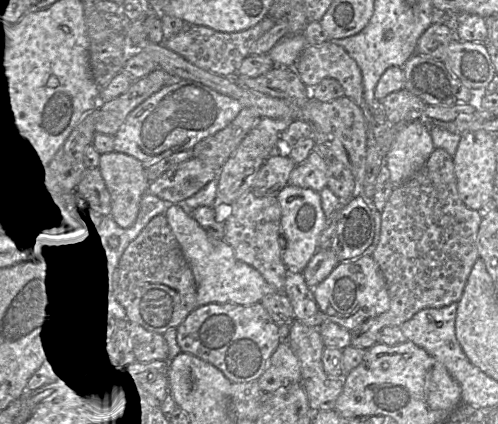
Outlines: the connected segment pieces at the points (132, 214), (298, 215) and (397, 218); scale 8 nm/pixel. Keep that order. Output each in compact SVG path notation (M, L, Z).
M114 151L101 154L99 169L112 198L113 217L122 228L131 228L150 184L146 167L137 158Z
M287 185L277 194L277 200L281 208L281 233L287 244L282 253L283 263L287 271L303 274L318 250L320 234L327 224L320 194L311 189Z
M435 148L425 164L410 179L394 187L382 211L380 240L371 257L386 281L390 308L351 331L351 346L367 350L378 343L383 328L399 327L422 309L442 308L458 302L469 274L479 259L478 231L482 219L479 212L467 208L459 196L453 157L444 149Z

